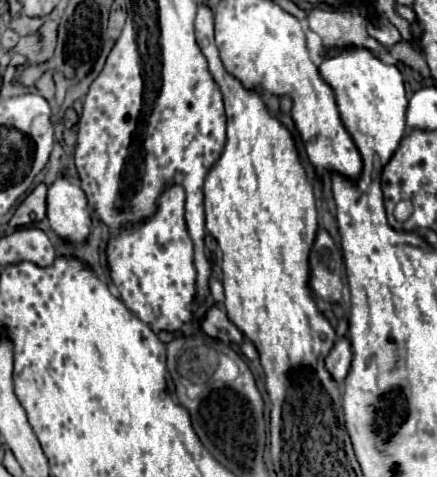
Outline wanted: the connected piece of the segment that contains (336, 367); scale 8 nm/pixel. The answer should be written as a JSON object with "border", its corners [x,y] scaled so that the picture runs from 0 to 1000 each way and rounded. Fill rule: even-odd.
{"border":[[[789,704],[767,717],[762,734],[753,738],[753,746],[744,755],[744,767],[771,801],[780,801],[794,788],[799,767],[803,767],[803,721]]]}

